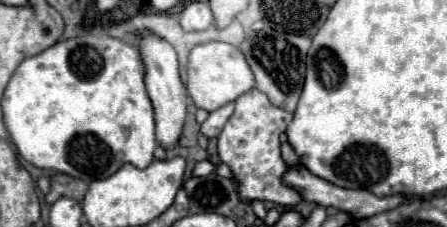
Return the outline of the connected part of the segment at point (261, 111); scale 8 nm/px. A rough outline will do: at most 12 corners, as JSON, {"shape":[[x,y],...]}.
{"shape":[[252,89],[218,135],[242,203],[294,207],[280,135],[292,113]]}

